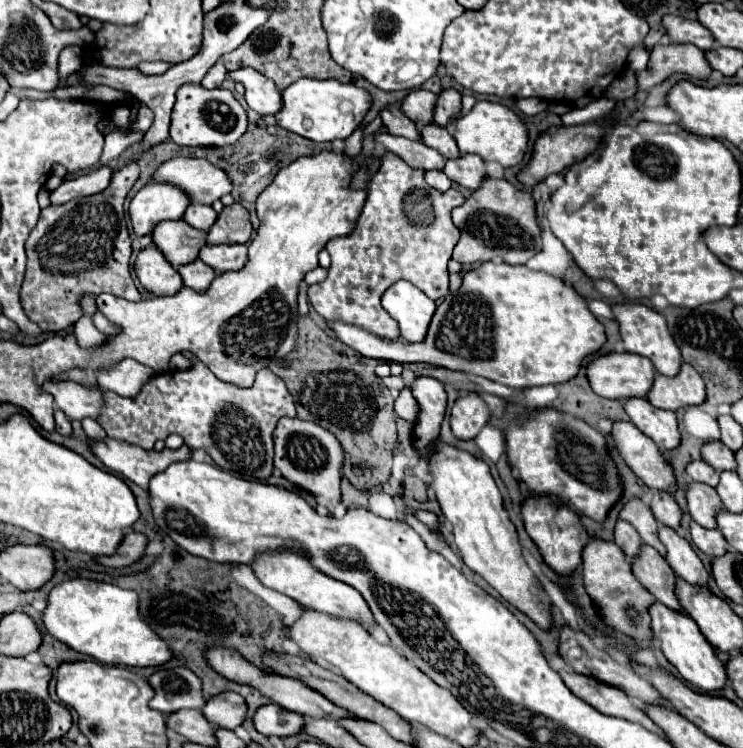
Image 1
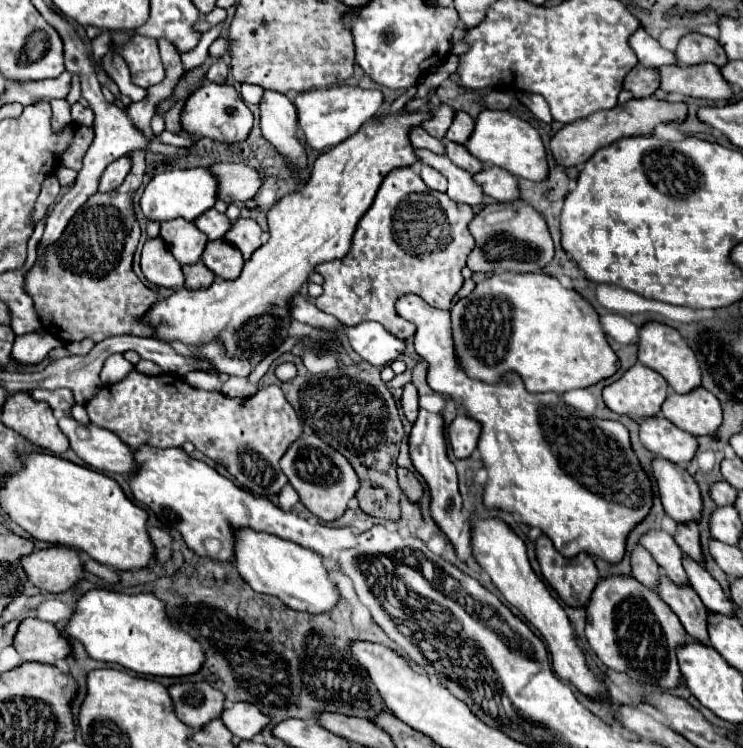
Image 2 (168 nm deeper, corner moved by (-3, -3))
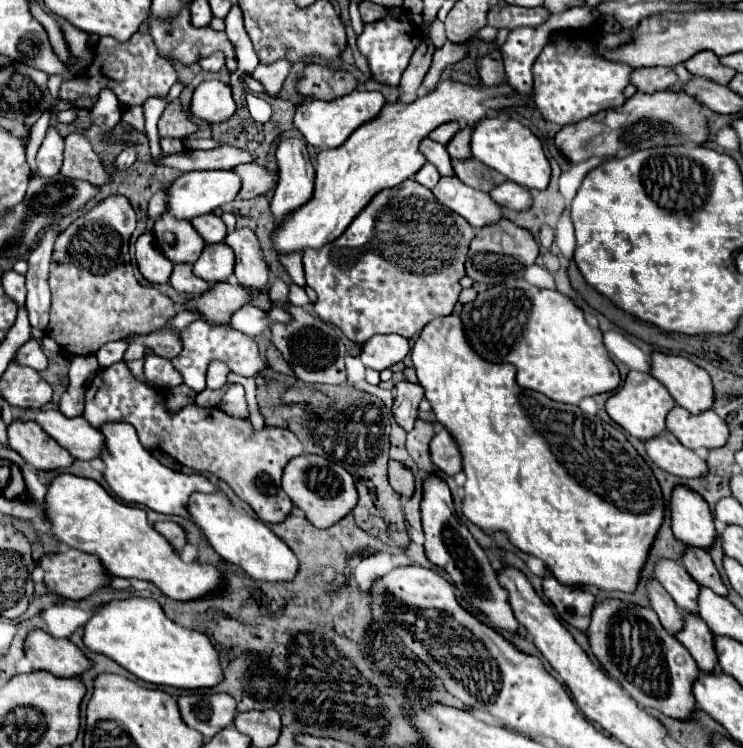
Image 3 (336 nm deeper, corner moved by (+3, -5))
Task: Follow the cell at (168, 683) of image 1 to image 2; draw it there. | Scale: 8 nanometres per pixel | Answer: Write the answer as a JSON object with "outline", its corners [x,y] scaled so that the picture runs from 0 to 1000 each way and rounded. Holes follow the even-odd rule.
{"outline":[[[238,913],[227,918],[227,929],[241,964],[262,977],[276,972],[284,961],[297,959],[303,948],[303,929],[281,913],[262,913],[262,918],[257,913]]]}

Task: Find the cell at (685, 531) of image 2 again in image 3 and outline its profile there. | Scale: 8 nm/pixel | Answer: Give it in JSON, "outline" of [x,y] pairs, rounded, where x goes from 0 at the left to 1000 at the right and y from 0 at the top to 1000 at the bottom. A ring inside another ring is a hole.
{"outline":[[[925,731],[917,742],[917,755],[925,761],[925,766],[941,779],[954,787],[960,787],[965,795],[978,795],[978,787],[954,745],[954,739],[943,731]]]}

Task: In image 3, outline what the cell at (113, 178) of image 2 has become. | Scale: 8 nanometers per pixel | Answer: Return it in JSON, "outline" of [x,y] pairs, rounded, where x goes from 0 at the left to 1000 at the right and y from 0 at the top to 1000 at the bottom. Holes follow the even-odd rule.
{"outline":[[[168,197],[168,199],[155,210],[152,223],[155,223],[157,229],[168,229],[168,226],[174,226],[182,215],[184,215],[184,205],[182,205],[182,199],[179,199],[179,197]]]}

